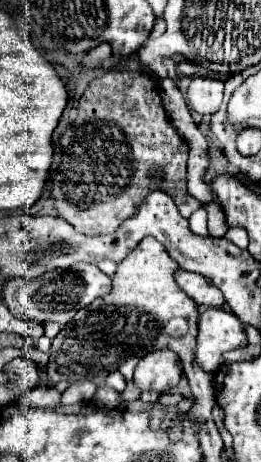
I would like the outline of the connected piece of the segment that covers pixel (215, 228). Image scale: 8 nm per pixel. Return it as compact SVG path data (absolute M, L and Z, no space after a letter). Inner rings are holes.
M214 201L206 203L206 211L208 211L208 233L212 237L224 237L228 227L226 227L226 217L224 217L220 205L216 205Z

